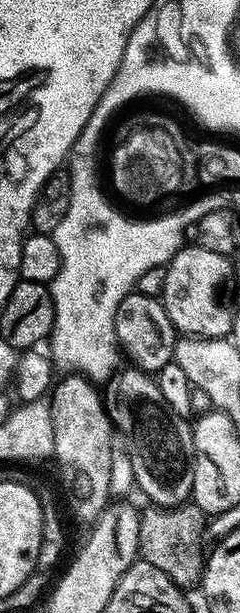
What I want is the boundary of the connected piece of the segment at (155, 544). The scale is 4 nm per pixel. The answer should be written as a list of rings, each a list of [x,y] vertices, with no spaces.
[[[192,501],[179,503],[177,507],[159,507],[146,505],[141,508],[140,541],[138,554],[145,562],[156,565],[174,584],[183,589],[197,584],[202,577],[204,551],[202,539],[207,534],[208,516]]]

